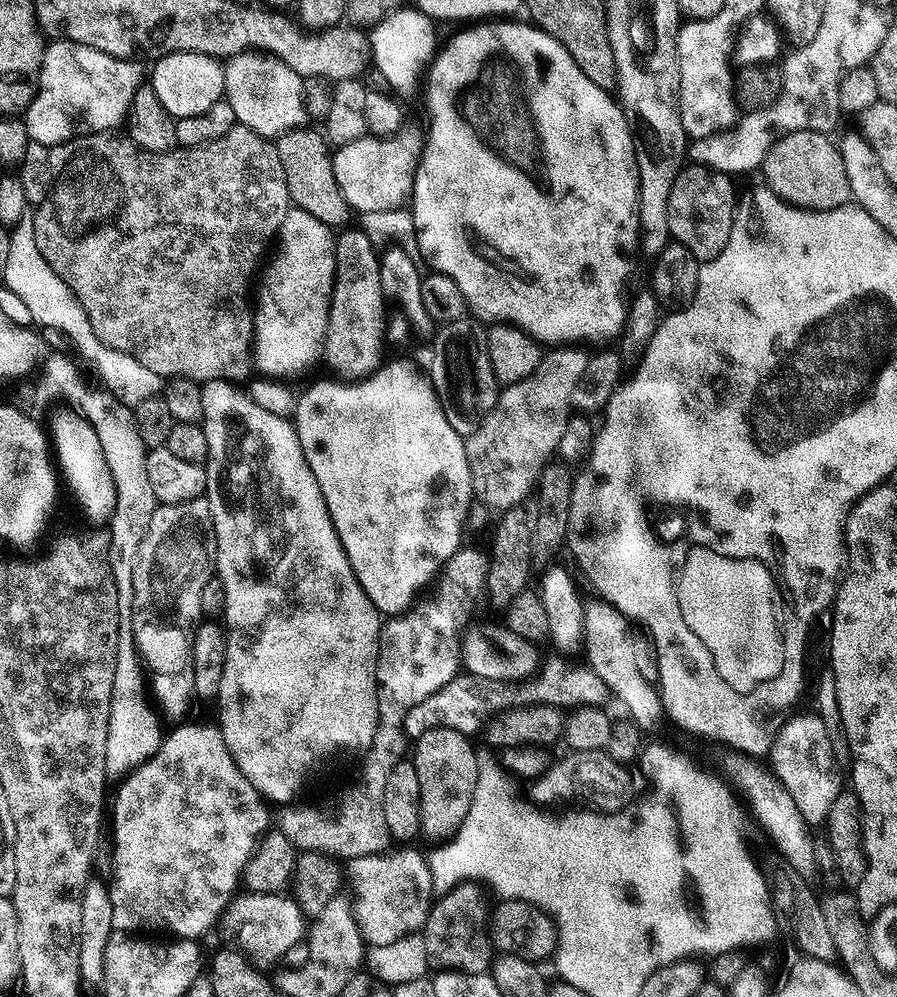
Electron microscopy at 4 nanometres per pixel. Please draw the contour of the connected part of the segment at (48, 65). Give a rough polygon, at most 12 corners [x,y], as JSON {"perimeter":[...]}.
{"perimeter":[[52,40],[22,113],[55,146],[119,129],[137,61]]}

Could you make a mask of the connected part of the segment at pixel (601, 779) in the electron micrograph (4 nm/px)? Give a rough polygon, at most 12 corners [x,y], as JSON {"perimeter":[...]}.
{"perimeter":[[569,751],[531,781],[532,800],[601,814],[637,799],[625,765]]}

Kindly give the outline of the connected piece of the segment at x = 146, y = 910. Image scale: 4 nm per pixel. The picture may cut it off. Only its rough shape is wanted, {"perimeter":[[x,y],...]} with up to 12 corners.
{"perimeter":[[180,724],[110,800],[120,934],[221,923],[269,801]]}

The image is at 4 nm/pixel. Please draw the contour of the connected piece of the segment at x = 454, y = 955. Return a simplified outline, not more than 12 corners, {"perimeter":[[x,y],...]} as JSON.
{"perimeter":[[476,882],[428,911],[422,935],[437,969],[488,972],[490,906]]}

